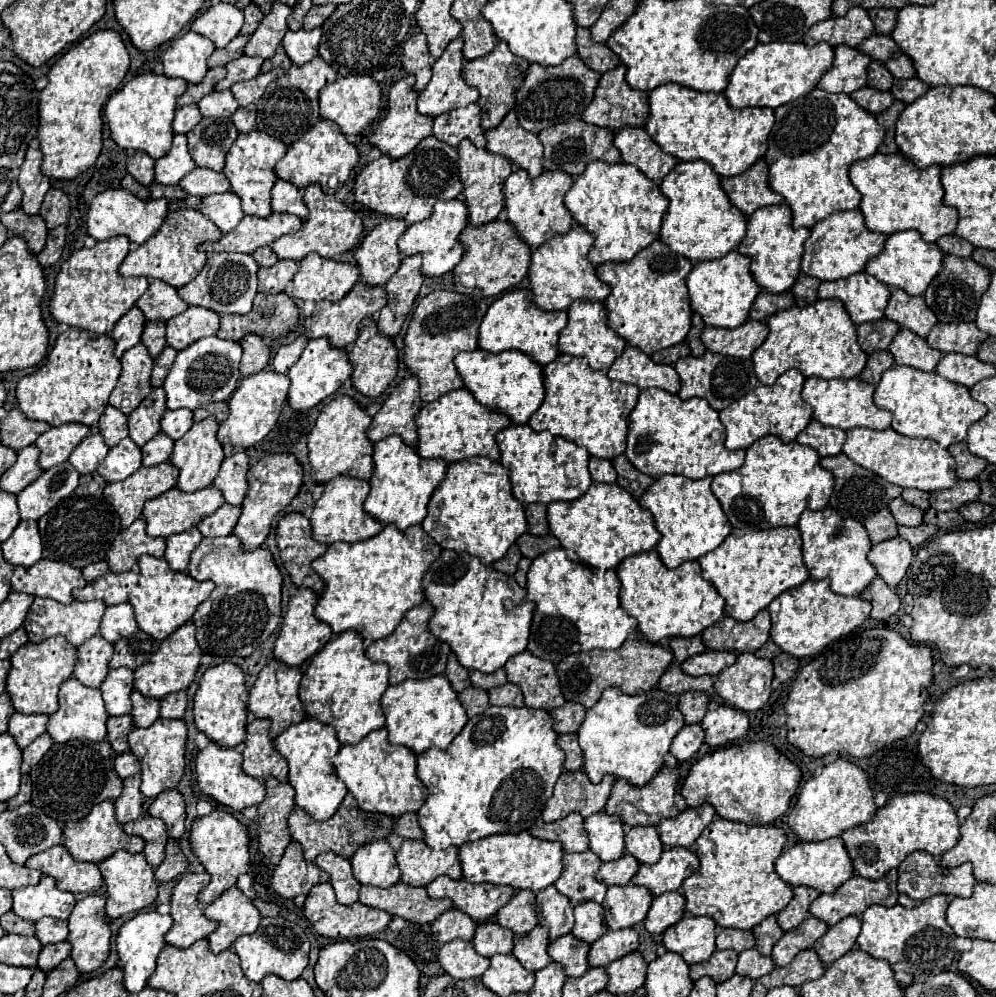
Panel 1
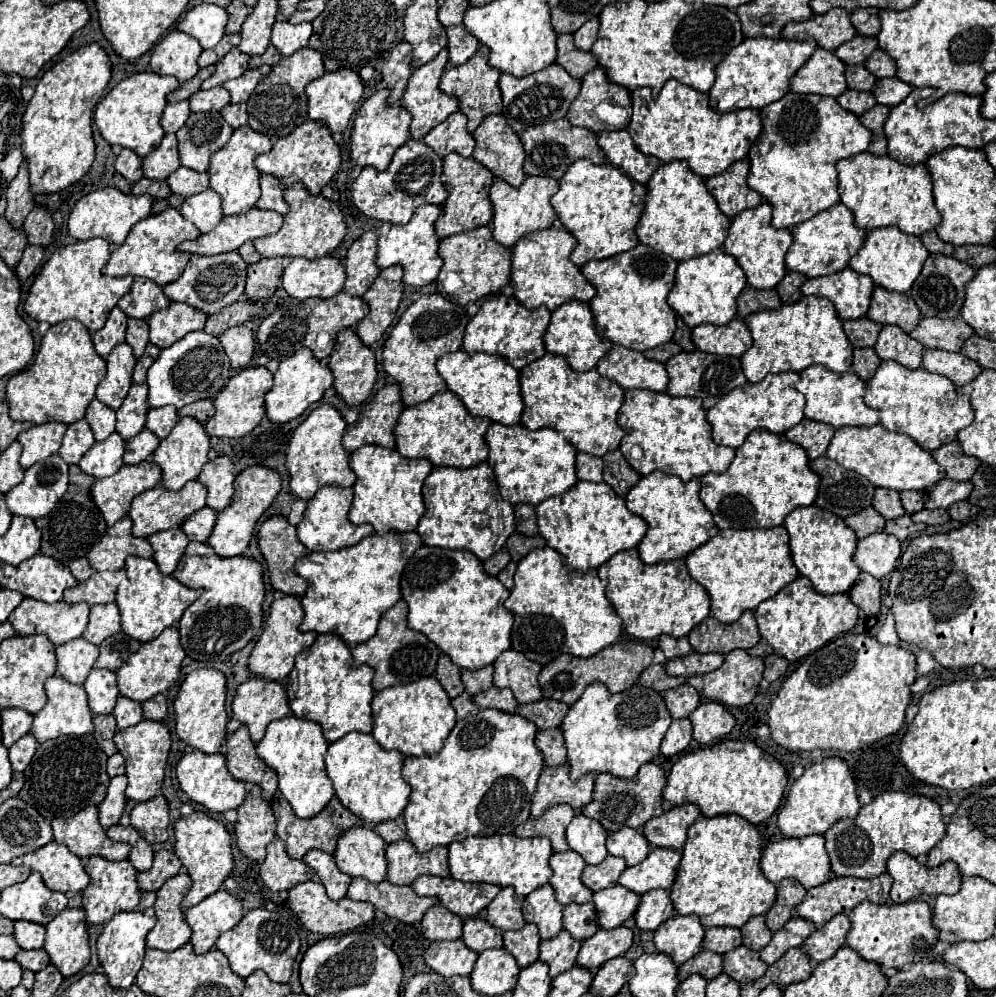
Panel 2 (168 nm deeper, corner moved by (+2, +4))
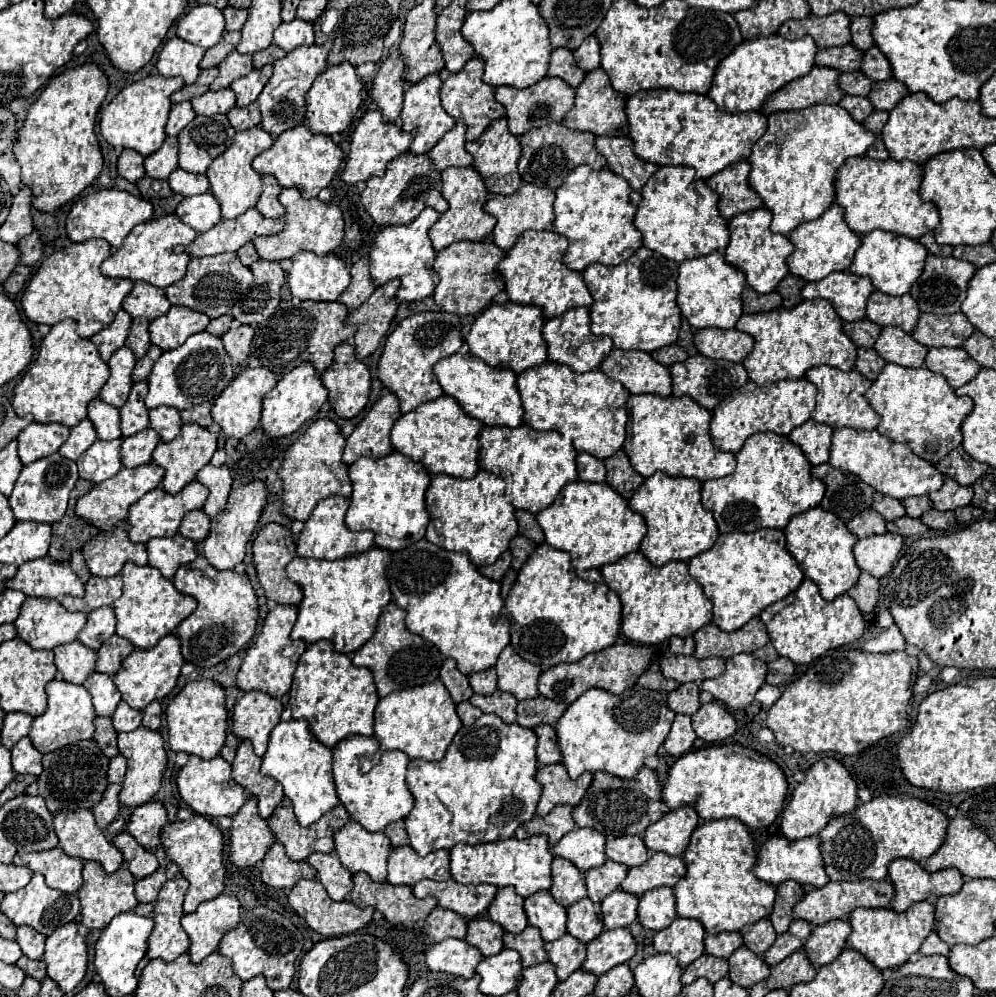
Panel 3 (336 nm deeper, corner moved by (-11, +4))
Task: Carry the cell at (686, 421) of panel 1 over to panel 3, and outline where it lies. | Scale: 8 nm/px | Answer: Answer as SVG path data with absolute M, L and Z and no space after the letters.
M637 394L629 398L629 430L623 450L629 454L633 468L641 476L665 472L669 476L697 478L699 482L729 476L735 472L735 454L721 452L709 436L711 412L701 408L693 398Z

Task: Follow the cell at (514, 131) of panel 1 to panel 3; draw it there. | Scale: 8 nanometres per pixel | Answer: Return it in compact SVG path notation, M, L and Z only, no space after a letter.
M505 118L493 120L493 124L483 132L483 136L479 140L467 142L465 148L467 148L467 152L473 154L473 158L475 158L473 166L483 176L489 192L493 192L493 194L513 194L513 192L517 192L517 188L521 184L521 176L517 172L517 160L521 158L521 144L519 144L519 138L509 132Z

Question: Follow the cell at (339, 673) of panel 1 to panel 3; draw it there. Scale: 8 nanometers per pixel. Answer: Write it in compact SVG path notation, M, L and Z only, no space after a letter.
M325 640L307 646L299 658L293 686L289 690L289 704L293 718L307 720L321 744L333 748L351 734L373 736L373 712L377 702L379 696L373 684L373 672L353 666L347 654L333 652L333 644Z

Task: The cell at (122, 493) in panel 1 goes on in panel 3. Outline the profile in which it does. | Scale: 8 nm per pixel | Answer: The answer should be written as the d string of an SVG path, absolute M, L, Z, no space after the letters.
M143 464L137 468L121 468L113 478L95 484L85 496L79 498L77 502L77 516L89 520L93 526L101 528L101 530L109 530L115 528L119 522L127 520L129 514L129 506L135 504L143 494L147 494L149 490L155 490L161 486L165 470L157 464Z

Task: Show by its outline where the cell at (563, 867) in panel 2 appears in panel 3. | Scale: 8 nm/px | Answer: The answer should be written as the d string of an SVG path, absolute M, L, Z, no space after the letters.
M563 858L553 860L553 888L551 894L559 904L569 908L581 898L587 898L585 888L585 872L579 870L573 862L565 862Z

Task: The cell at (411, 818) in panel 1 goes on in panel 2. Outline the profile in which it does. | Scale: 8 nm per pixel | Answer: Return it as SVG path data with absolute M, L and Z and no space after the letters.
M398 816L398 818L394 818L394 820L386 820L386 822L376 824L376 826L374 826L374 832L380 834L386 844L406 838L406 830L404 830L404 820L402 820L402 816Z

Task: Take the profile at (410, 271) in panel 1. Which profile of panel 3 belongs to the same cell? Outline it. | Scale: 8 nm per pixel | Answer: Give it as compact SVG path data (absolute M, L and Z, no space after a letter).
M393 278L371 294L367 302L363 302L357 310L347 318L349 324L357 324L359 330L355 334L357 358L363 360L379 348L379 342L387 336L391 322L397 314L397 286L399 280Z

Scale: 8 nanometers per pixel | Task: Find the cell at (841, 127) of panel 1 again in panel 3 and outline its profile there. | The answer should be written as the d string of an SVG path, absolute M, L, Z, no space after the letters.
M815 104L803 110L769 114L769 128L757 140L749 164L749 184L773 212L771 230L793 232L801 222L819 218L835 202L835 172L849 156L863 156L873 144L873 132L865 132L839 104Z

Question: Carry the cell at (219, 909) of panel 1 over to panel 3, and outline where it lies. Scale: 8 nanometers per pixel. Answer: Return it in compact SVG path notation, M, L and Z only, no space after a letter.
M221 894L209 902L203 902L195 912L185 914L181 926L189 934L191 962L201 962L205 956L217 950L225 932L233 930L241 922L241 904L237 898Z

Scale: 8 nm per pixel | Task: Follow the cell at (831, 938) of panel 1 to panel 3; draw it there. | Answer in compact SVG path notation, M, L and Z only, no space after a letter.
M845 918L831 920L829 924L817 926L811 932L809 940L805 942L805 954L813 962L813 966L821 968L821 966L833 962L845 948L851 930L853 928Z

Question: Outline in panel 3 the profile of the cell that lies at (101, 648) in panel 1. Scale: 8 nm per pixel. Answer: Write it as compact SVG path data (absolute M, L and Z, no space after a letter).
M81 642L63 644L59 648L53 648L53 652L57 670L67 682L83 684L95 672L93 664L97 660L97 652L85 648L85 644Z

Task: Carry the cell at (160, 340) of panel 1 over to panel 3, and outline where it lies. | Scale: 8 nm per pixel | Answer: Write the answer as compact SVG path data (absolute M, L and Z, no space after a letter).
M135 318L131 324L131 332L129 338L125 342L127 348L131 348L135 352L137 358L145 356L145 352L151 348L151 338L149 338L149 320L145 318Z

